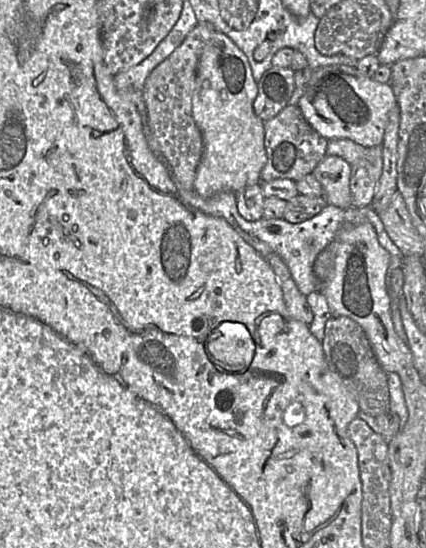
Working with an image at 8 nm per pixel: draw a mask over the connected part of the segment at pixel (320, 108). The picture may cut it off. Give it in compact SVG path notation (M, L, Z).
M328 65L312 70L303 96L297 103L308 123L327 140L348 138L366 148L382 145L391 110L397 104L389 83L361 74L355 66Z

